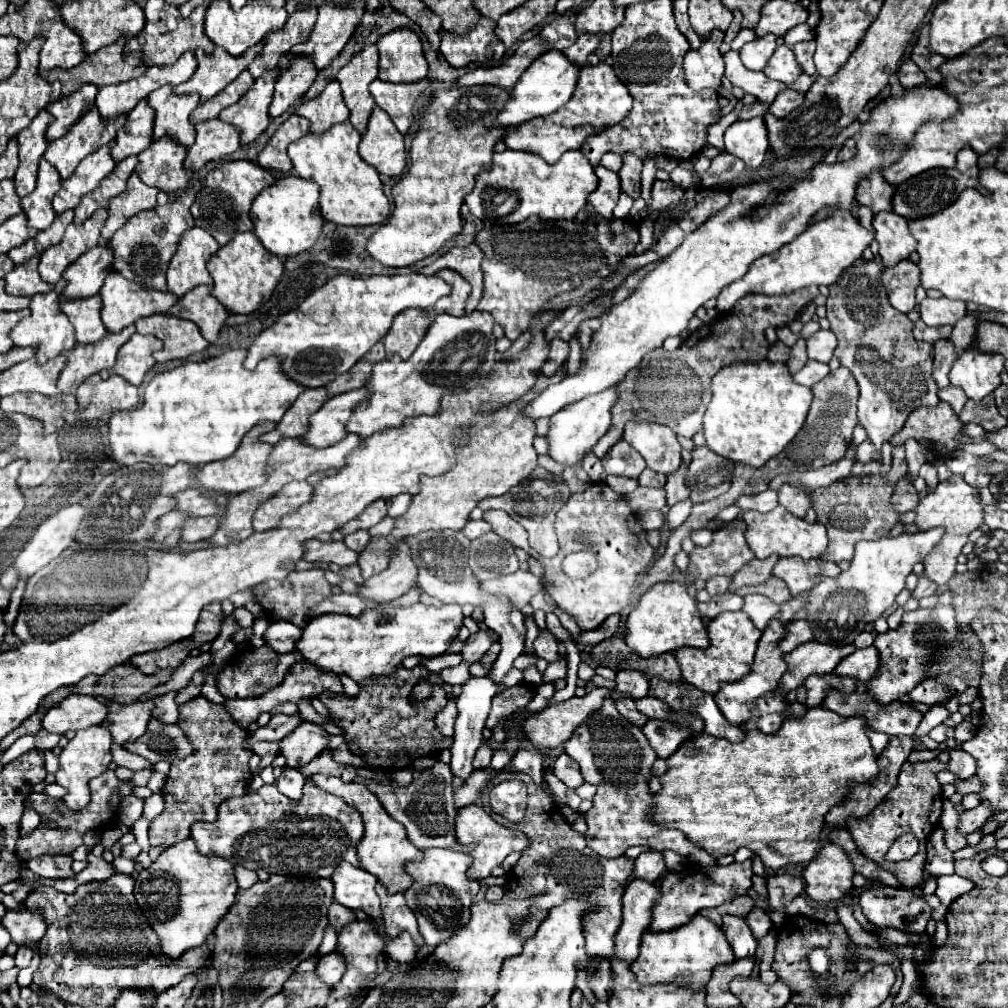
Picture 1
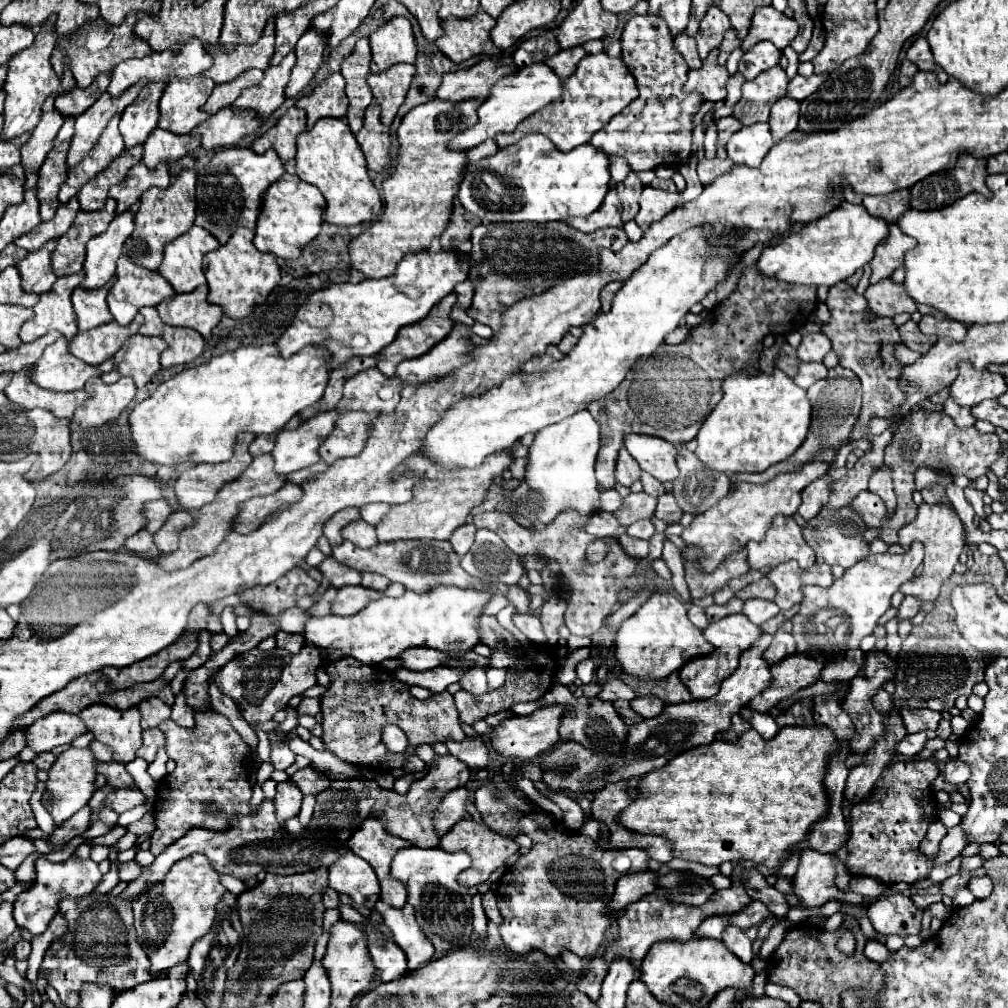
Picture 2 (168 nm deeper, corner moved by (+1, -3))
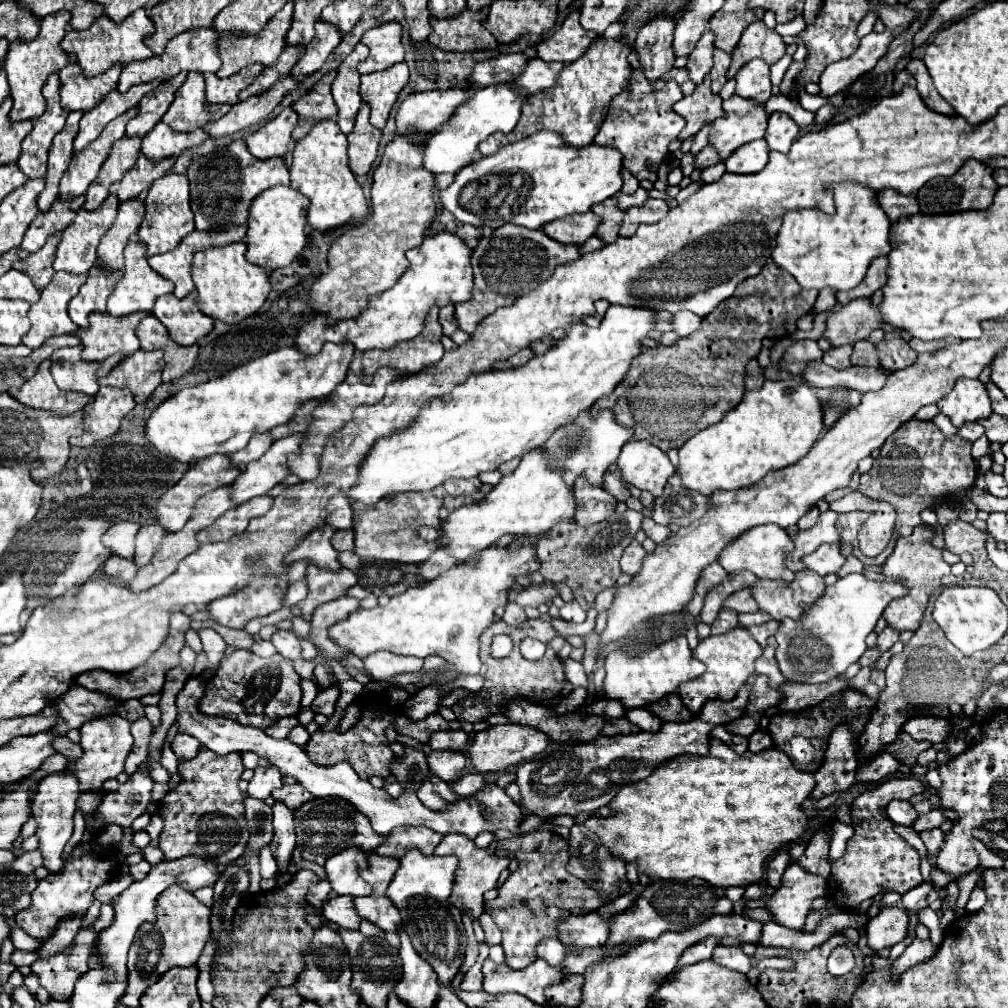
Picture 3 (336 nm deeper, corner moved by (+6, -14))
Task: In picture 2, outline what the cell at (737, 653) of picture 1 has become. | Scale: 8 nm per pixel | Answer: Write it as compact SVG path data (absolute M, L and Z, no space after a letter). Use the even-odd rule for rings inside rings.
M737 613L737 615L731 615L731 617L723 617L723 619L717 621L717 623L711 623L711 625L703 631L703 635L705 635L705 639L715 647L713 653L689 661L689 663L683 665L681 671L679 671L681 681L689 687L691 695L693 695L695 699L709 699L709 697L713 697L715 693L719 693L721 681L727 679L727 677L737 669L741 653L753 647L753 643L755 643L755 641L759 639L759 635L761 635L761 629L759 629L757 625L753 625L743 613Z

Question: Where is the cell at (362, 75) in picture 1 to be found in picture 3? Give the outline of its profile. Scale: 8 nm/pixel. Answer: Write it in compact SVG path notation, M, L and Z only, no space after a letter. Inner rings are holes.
M356 44L356 48L344 58L338 68L338 76L332 84L332 96L338 106L338 126L344 134L350 134L362 106L362 98L358 94L360 88L360 72L358 64L368 56L368 48L364 44Z

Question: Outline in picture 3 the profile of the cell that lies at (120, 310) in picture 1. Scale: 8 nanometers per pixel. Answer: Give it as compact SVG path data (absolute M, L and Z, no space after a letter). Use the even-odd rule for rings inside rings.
M130 242L124 250L124 278L120 280L120 284L116 284L110 300L108 300L108 314L114 318L124 318L136 312L152 312L156 298L170 294L172 282L164 280L162 276L158 276L146 262L146 252L144 246L140 242Z

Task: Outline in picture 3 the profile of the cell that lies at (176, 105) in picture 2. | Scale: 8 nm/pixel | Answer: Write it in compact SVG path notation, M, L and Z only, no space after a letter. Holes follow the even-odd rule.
M192 72L178 88L174 102L162 116L162 122L168 124L174 132L192 132L196 128L204 128L210 118L212 112L204 100L204 78Z

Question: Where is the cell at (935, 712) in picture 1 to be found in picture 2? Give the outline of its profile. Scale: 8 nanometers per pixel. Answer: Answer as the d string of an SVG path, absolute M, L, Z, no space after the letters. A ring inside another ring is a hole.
M925 731L905 735L905 737L897 743L895 753L897 753L897 755L903 755L903 757L915 757L915 755L925 747L925 741L927 741Z

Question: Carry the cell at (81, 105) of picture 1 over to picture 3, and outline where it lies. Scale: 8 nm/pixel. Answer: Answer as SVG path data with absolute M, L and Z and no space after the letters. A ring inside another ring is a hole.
M68 64L60 70L60 98L62 108L70 112L90 112L94 106L98 106L108 92L112 92L118 84L122 68L110 68L104 72L104 76L96 76L96 80L84 80L80 76L80 68L74 64Z

